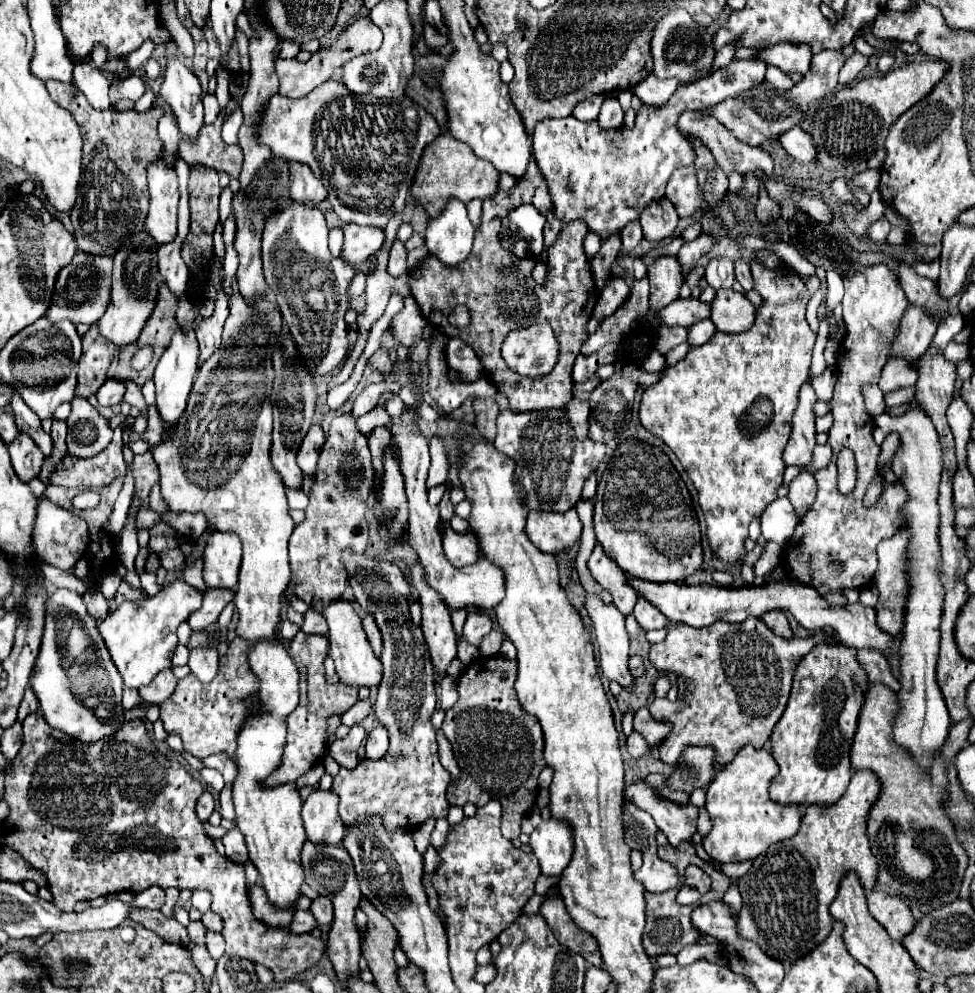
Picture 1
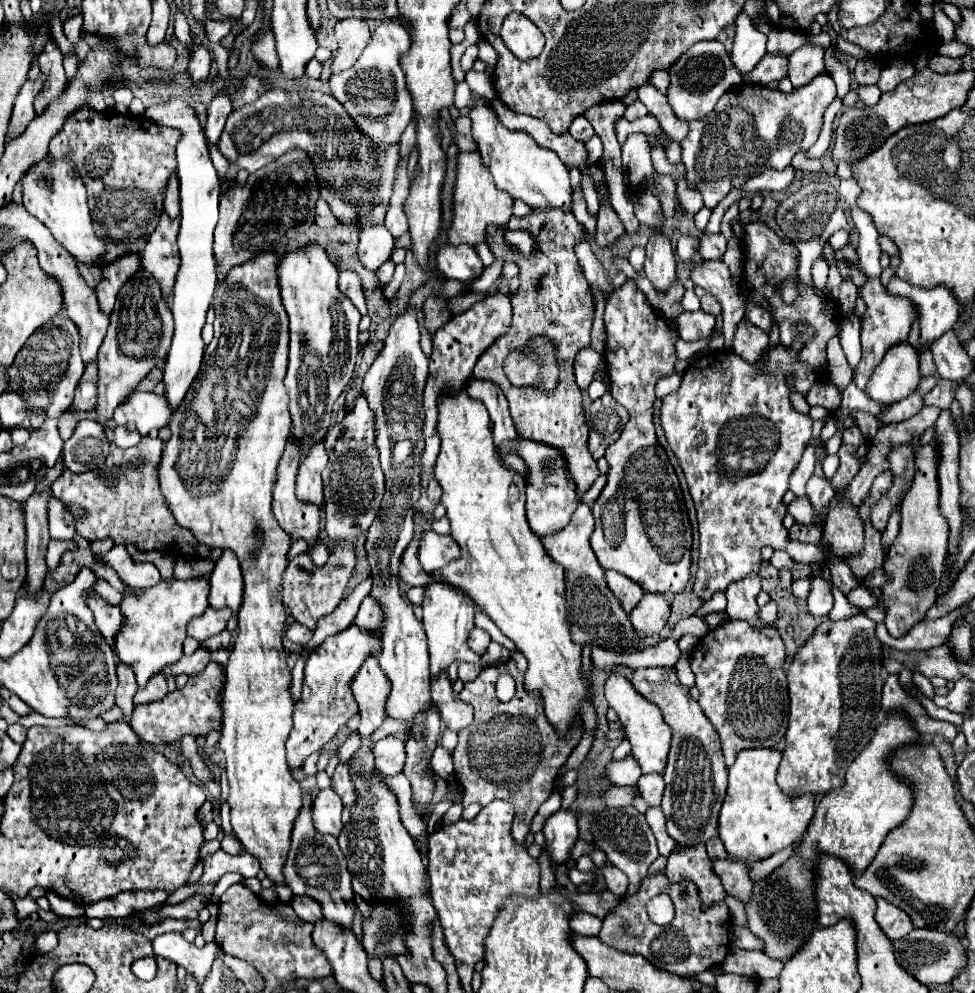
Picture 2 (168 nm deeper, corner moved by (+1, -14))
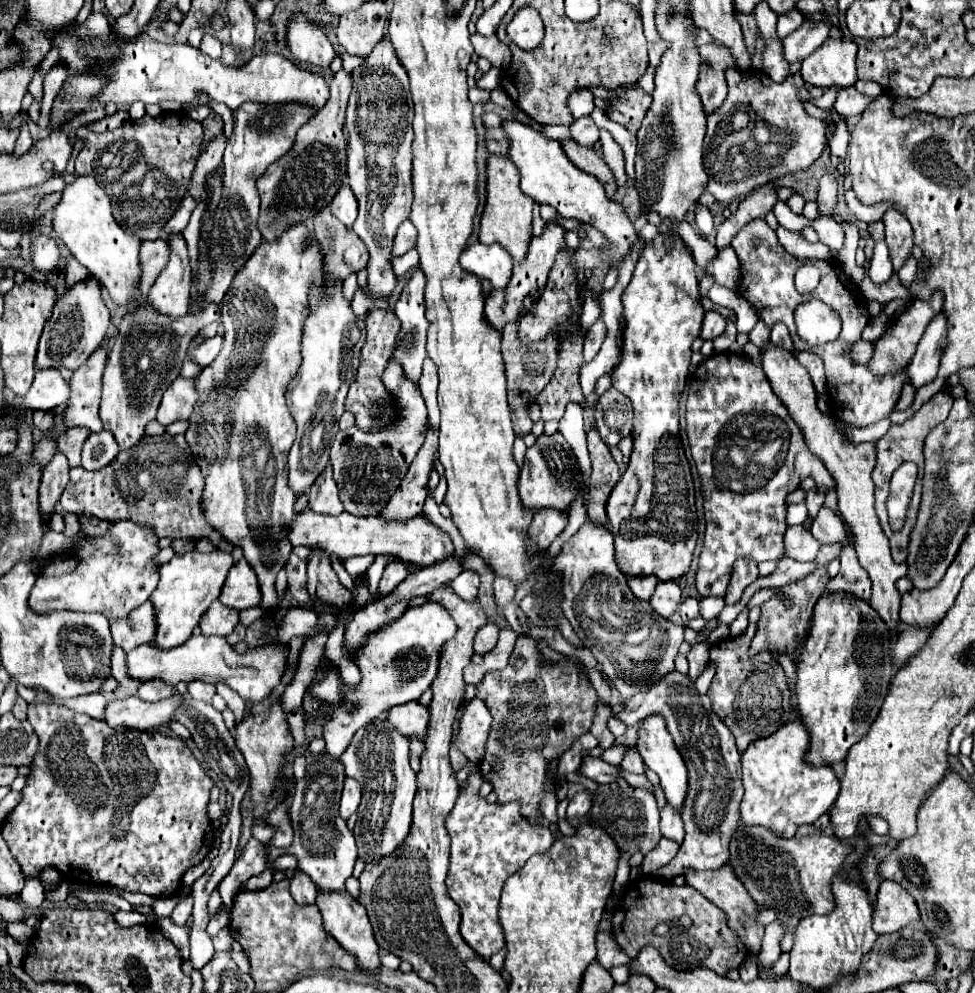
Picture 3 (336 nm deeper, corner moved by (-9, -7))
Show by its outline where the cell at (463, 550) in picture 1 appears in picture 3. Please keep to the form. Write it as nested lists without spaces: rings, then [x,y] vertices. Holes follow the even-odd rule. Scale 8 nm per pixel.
[[[305,509],[295,515],[295,519],[287,525],[287,539],[293,547],[305,545],[313,549],[323,549],[341,559],[353,555],[383,555],[393,553],[411,565],[433,565],[453,553],[455,547],[447,533],[443,533],[437,525],[423,521],[423,517],[415,517],[411,521],[379,521],[379,517],[355,517],[351,513],[341,513],[339,517],[319,515],[311,509]]]

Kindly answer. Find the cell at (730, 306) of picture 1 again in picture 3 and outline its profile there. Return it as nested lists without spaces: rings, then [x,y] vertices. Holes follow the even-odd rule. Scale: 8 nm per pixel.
[[[769,343],[763,349],[761,357],[763,357],[763,371],[767,373],[767,379],[771,381],[771,387],[775,389],[775,393],[783,401],[783,405],[787,405],[787,411],[793,417],[793,421],[797,423],[797,427],[803,431],[807,447],[811,449],[811,453],[815,453],[825,463],[825,467],[829,469],[829,473],[833,475],[833,479],[837,483],[839,511],[843,513],[845,521],[851,525],[859,563],[869,573],[869,577],[873,581],[873,593],[871,593],[871,599],[869,599],[869,605],[885,621],[885,625],[889,629],[889,635],[897,637],[899,635],[899,623],[901,623],[901,619],[899,619],[901,593],[897,591],[895,581],[899,577],[907,575],[907,565],[905,563],[895,563],[891,559],[889,541],[887,541],[885,533],[881,533],[881,525],[879,525],[879,519],[877,519],[875,509],[873,509],[871,471],[875,467],[875,457],[877,457],[875,445],[873,443],[853,445],[835,427],[831,415],[819,411],[813,381],[811,381],[807,369],[801,367],[791,353],[787,353],[781,347],[773,347],[773,343]]]

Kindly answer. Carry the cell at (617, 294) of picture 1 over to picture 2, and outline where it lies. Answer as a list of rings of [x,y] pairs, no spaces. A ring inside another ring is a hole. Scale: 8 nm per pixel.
[[[631,280],[607,300],[603,322],[607,332],[609,392],[629,410],[631,418],[621,438],[605,452],[609,472],[607,484],[593,504],[595,530],[591,534],[591,548],[601,568],[631,578],[645,592],[677,594],[685,590],[691,578],[693,534],[677,474],[655,436],[653,400],[657,380],[673,374],[677,362],[675,342],[679,336],[665,328],[665,318],[653,312],[645,294]]]

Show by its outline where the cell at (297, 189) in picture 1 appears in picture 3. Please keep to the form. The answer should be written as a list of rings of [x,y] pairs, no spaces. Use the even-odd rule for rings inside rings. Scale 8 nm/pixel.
[[[343,185],[339,189],[339,193],[335,195],[333,203],[331,203],[331,213],[335,213],[335,217],[339,217],[339,221],[343,221],[347,227],[351,227],[357,219],[357,199],[351,193],[349,185]]]

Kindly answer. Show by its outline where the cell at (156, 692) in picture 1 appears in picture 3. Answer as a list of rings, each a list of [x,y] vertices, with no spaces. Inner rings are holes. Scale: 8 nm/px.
[[[145,681],[137,691],[137,697],[143,701],[161,701],[171,695],[173,695],[173,687],[163,685],[163,681]]]

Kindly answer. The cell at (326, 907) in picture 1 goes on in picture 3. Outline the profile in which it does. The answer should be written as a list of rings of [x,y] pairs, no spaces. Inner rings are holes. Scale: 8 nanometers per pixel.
[[[295,869],[291,881],[291,897],[299,903],[299,905],[313,905],[315,897],[317,897],[317,887],[313,885],[311,877],[307,877],[307,873]]]

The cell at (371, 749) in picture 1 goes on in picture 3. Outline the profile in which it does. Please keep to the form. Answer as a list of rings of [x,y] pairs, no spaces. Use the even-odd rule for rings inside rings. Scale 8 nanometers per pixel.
[[[417,737],[411,739],[411,767],[413,771],[419,771],[419,765],[421,765],[421,753],[425,751],[425,743]]]

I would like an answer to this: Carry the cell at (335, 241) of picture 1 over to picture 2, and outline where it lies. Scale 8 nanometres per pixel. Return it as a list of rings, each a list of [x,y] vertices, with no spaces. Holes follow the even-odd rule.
[[[341,270],[339,272],[339,290],[343,296],[347,296],[355,304],[355,308],[361,312],[361,316],[367,316],[365,290],[361,286],[359,276],[353,270]]]

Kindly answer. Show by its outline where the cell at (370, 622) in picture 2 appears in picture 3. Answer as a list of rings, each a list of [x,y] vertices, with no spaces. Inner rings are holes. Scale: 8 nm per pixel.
[[[393,559],[387,563],[383,577],[381,577],[381,595],[391,593],[391,589],[395,589],[395,585],[399,585],[399,581],[403,581],[409,575],[407,565],[401,559]]]

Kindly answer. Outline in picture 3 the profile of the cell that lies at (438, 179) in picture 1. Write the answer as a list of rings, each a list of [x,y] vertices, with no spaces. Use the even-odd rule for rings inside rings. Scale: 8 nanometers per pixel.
[[[491,155],[487,161],[487,205],[481,217],[479,241],[485,245],[503,243],[503,247],[511,253],[515,263],[523,263],[529,249],[529,241],[533,237],[531,211],[533,199],[519,189],[519,171],[515,163],[511,163],[511,159],[507,157]]]

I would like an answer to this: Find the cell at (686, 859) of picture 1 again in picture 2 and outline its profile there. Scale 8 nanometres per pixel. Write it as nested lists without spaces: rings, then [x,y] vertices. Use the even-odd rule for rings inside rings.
[[[655,872],[653,876],[647,876],[641,884],[641,892],[633,898],[623,898],[621,904],[611,910],[605,920],[603,928],[599,932],[601,942],[629,954],[641,954],[645,960],[649,960],[655,968],[677,974],[677,976],[689,976],[703,970],[709,970],[713,966],[719,966],[727,952],[729,952],[729,910],[725,902],[717,902],[709,908],[701,910],[701,900],[697,898],[697,888],[691,890],[687,900],[681,900],[681,892],[689,890],[683,882],[671,882],[665,872]],[[659,894],[669,894],[675,906],[675,918],[667,926],[657,926],[651,922],[645,904]]]

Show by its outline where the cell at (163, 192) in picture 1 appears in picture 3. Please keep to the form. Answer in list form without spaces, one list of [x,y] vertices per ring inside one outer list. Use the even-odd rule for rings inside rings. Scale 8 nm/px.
[[[169,235],[171,259],[163,273],[153,283],[147,303],[171,319],[185,317],[189,313],[189,289],[191,289],[191,267],[189,253],[183,235]]]

